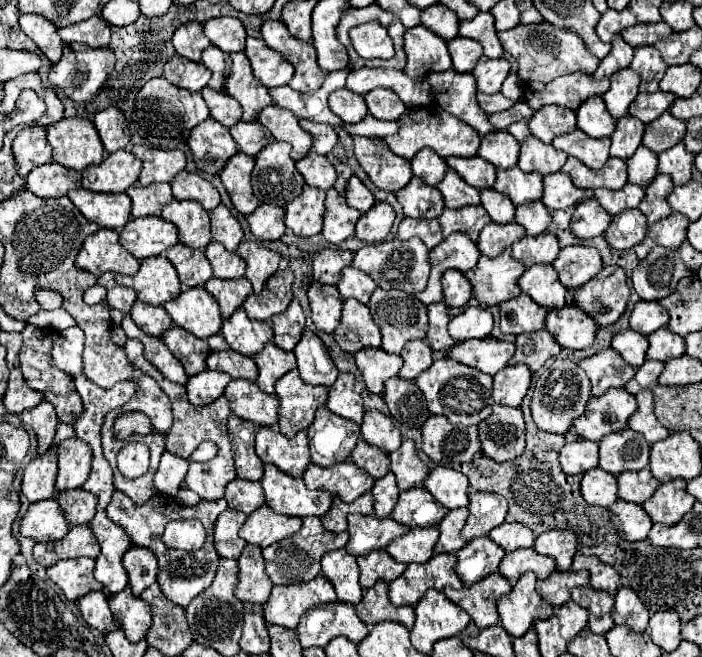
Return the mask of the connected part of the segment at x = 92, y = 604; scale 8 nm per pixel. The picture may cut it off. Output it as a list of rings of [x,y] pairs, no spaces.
[[[90,592],[78,600],[78,608],[82,612],[82,618],[102,634],[108,634],[112,630],[118,630],[118,622],[114,620],[110,608],[108,608],[108,596],[104,592]]]

